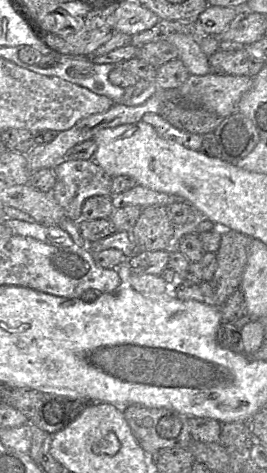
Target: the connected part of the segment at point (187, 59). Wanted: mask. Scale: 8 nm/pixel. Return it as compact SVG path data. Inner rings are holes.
M174 33L167 38L167 42L177 49L177 58L184 63L191 75L210 73L208 56L200 49L197 37Z

